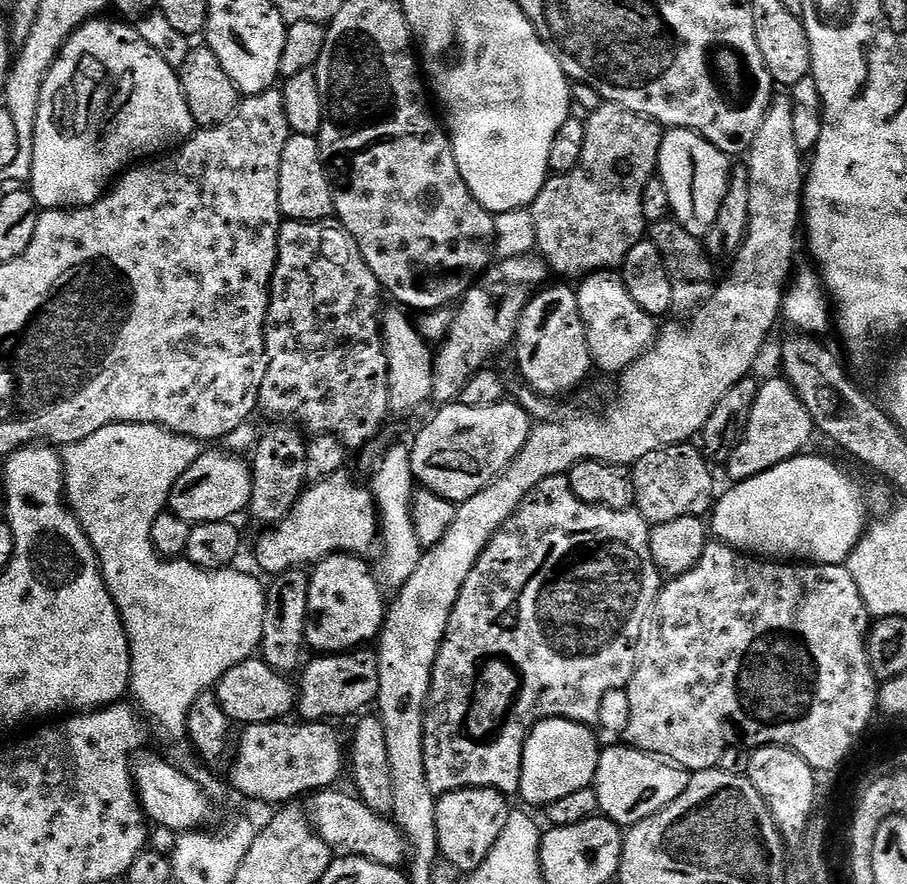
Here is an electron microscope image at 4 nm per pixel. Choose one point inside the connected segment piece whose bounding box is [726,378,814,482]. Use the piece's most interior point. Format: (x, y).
(779, 426)

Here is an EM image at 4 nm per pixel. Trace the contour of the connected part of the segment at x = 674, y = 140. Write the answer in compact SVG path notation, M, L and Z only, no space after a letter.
M689 128L665 131L660 147L658 179L666 186L666 194L670 194L671 215L690 234L703 238L710 226L714 226L722 198L726 198L729 175L729 157L717 150L709 140L703 140Z

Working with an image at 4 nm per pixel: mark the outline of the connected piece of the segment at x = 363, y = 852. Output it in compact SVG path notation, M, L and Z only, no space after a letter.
M321 790L311 797L310 819L313 828L333 850L349 856L365 856L391 868L409 859L410 849L404 833L389 817L379 816L360 800L359 796L337 790Z

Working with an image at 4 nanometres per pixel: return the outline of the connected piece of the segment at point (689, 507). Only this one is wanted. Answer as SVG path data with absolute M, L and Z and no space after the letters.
M695 443L671 444L662 446L658 450L650 450L646 458L642 458L632 468L634 478L634 494L636 495L636 511L644 515L649 525L671 522L674 518L686 518L687 516L707 517L714 507L717 499L716 480L712 477L712 468L709 457Z

